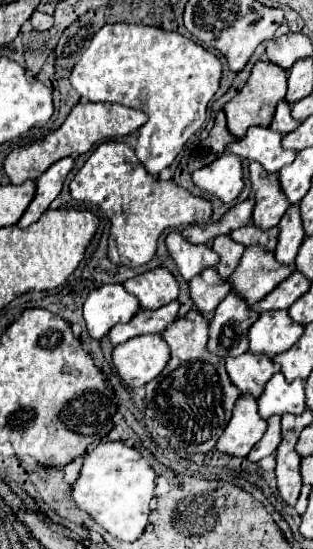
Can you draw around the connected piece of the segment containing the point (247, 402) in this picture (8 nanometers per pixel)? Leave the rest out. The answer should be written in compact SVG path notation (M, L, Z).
M239 395L233 417L217 441L217 449L227 455L247 457L249 449L263 437L265 429L267 421L257 413L257 399Z

